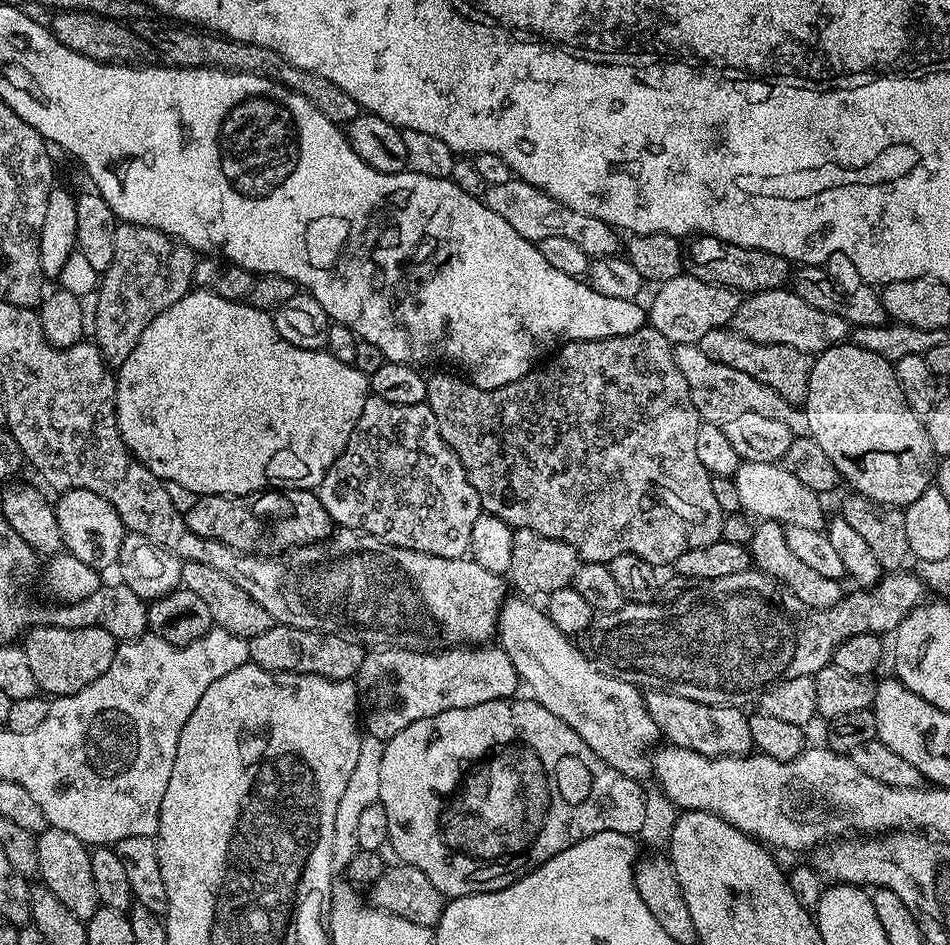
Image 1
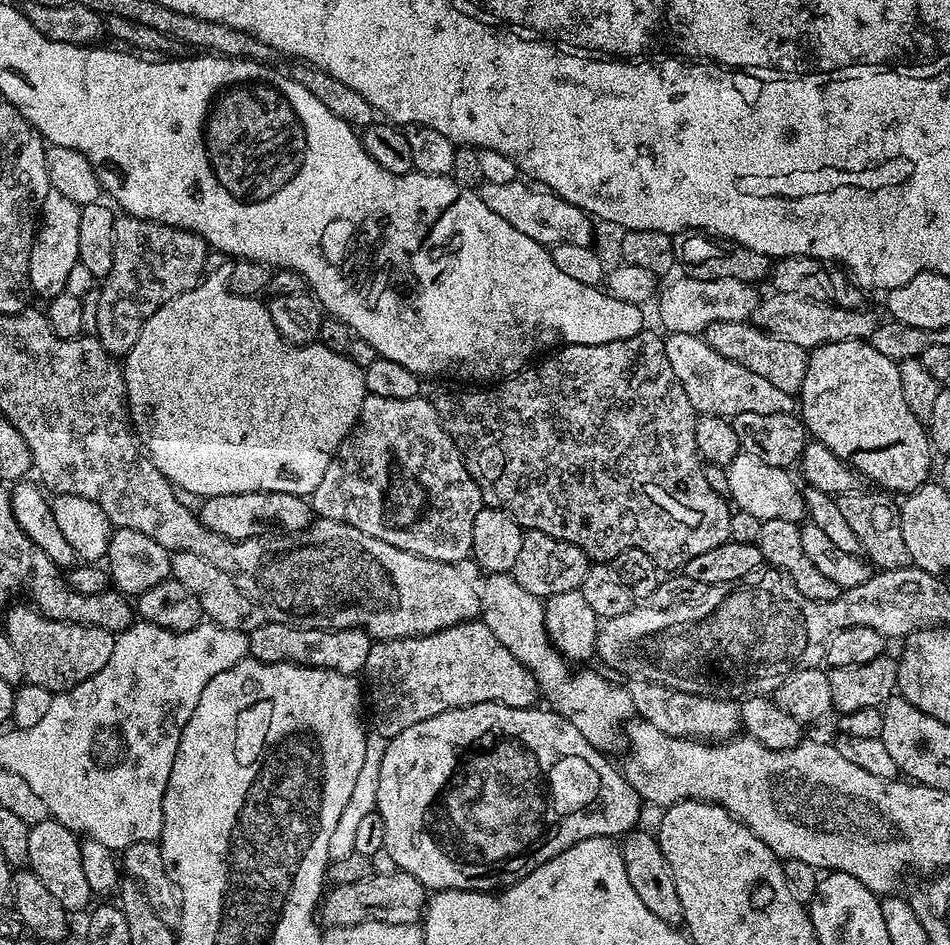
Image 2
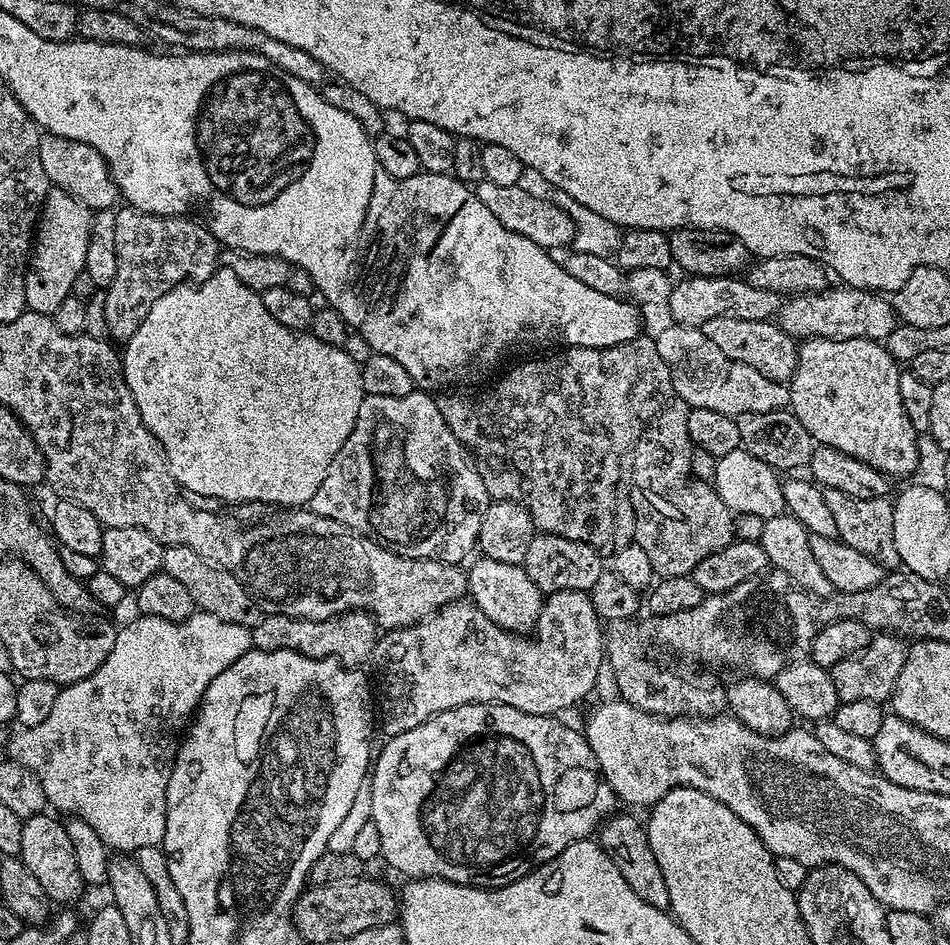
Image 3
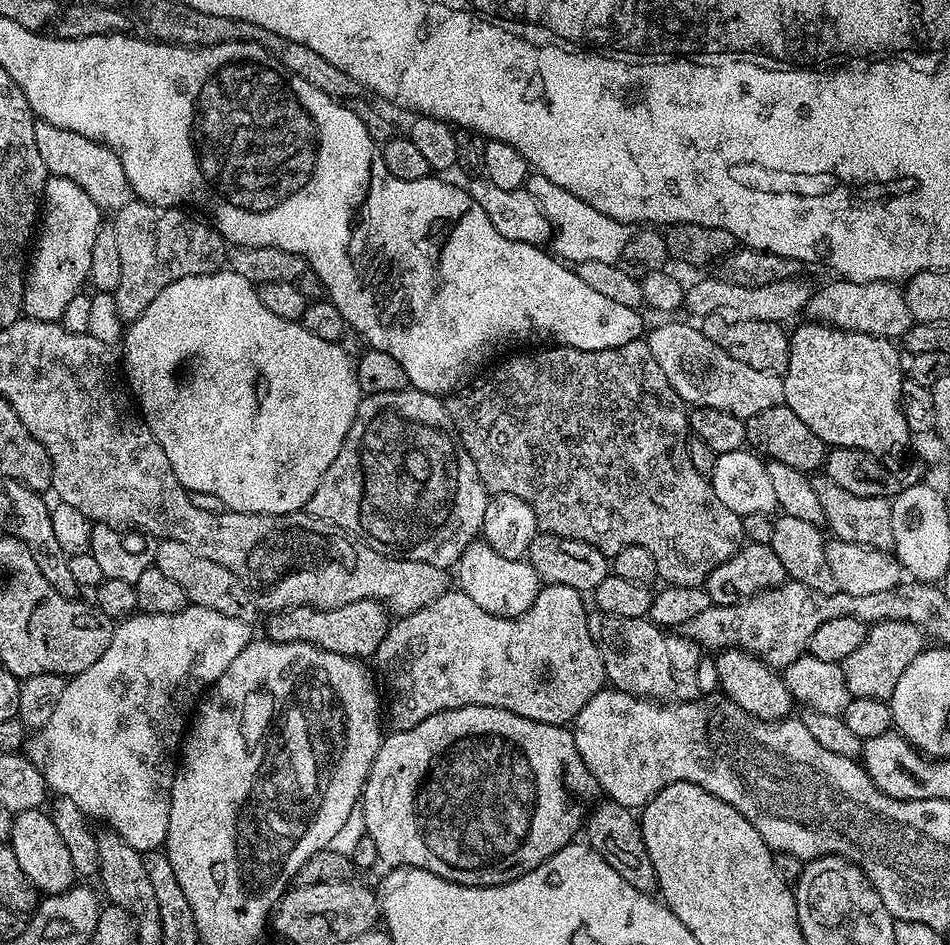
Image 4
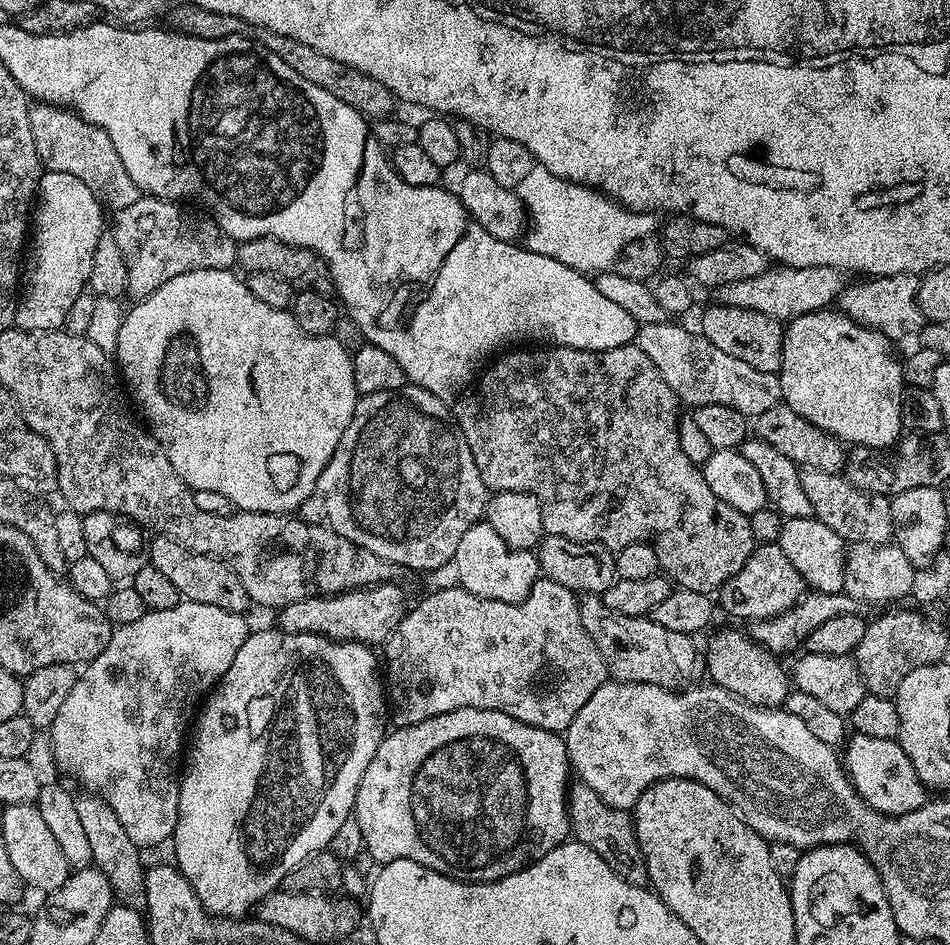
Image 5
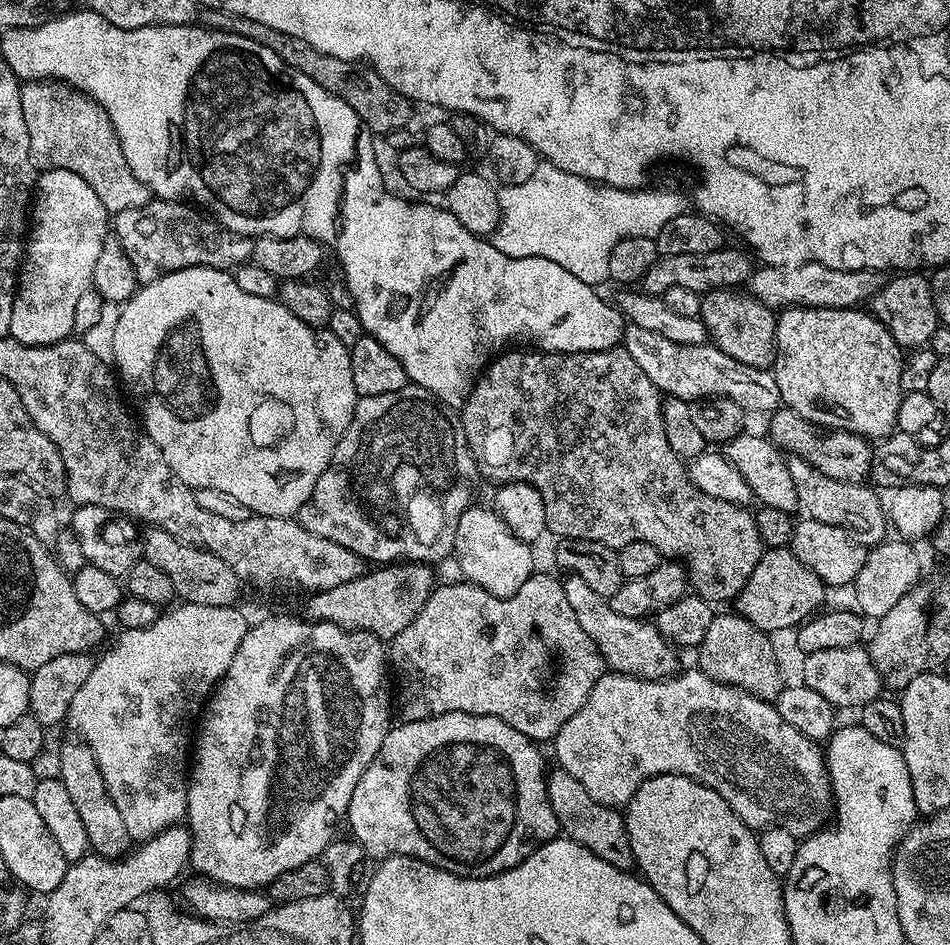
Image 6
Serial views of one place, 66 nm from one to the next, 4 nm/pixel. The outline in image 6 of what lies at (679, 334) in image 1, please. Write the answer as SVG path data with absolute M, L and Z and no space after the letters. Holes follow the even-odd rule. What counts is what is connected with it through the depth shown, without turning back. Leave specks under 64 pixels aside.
M764 264L757 267L746 281L750 295L767 308L783 310L793 306L802 308L855 308L871 301L872 296L886 282L881 273L871 270L834 270L821 264L802 266L774 266Z

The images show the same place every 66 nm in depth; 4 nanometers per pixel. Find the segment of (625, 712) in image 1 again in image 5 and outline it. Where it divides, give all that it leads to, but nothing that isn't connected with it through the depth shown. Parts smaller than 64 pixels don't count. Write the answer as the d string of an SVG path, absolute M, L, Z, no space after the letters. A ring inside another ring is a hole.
M486 522L471 524L458 541L458 550L452 555L451 567L456 568L459 587L478 598L494 602L517 604L530 594L536 580L541 579L540 559L535 551L526 548L511 548L498 538L494 526Z

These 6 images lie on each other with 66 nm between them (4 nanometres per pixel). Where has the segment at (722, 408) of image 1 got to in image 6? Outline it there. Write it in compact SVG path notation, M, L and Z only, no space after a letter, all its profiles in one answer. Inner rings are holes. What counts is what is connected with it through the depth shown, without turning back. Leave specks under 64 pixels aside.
M642 326L625 327L622 346L628 351L630 358L634 358L638 366L642 366L646 376L665 397L677 396L695 402L721 396L730 402L738 402L738 406L742 406L748 414L768 414L781 407L778 382L769 369L745 366L718 347L708 344L679 344L654 330L642 330Z

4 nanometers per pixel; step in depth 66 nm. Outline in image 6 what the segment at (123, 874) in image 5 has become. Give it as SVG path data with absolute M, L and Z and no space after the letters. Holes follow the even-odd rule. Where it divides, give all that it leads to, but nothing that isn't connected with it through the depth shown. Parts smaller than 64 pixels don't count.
M71 738L60 748L60 772L58 779L66 786L74 807L82 817L82 826L86 826L88 847L97 856L117 859L133 847L132 835L126 830L126 822L122 822L122 814L118 814L118 806L114 806L114 798L110 798L106 782L102 778L102 770L84 741Z

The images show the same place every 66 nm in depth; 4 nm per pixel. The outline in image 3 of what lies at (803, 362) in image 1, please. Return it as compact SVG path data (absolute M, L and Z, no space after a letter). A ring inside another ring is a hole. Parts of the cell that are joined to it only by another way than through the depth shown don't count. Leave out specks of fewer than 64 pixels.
M710 318L710 322L702 325L706 338L726 354L726 358L734 358L734 362L746 362L758 374L766 374L766 378L781 382L791 381L794 370L798 366L800 353L796 337L786 334L779 323L772 320L747 320L746 318Z

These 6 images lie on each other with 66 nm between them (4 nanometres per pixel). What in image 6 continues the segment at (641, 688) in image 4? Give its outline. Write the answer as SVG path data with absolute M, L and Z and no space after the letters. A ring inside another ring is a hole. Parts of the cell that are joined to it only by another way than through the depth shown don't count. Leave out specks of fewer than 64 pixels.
M571 574L563 577L562 583L566 590L566 599L578 617L578 622L586 634L598 646L605 665L611 671L621 672L624 676L639 676L646 680L662 680L677 675L677 649L656 628L655 623L647 619L626 618L626 614L618 614L608 605L607 599L598 594L598 590L590 590L580 576Z

